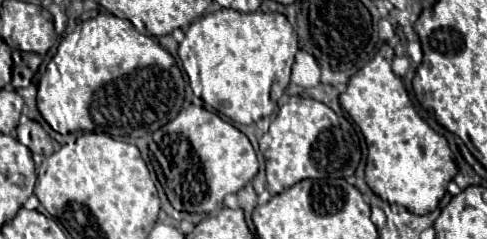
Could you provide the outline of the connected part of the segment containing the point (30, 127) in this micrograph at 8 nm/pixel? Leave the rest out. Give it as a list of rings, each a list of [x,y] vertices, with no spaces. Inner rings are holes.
[[[23,119],[19,125],[17,125],[17,139],[23,143],[23,145],[27,145],[27,148],[31,151],[33,160],[36,165],[36,172],[37,172],[37,167],[47,157],[51,157],[53,153],[57,153],[59,149],[61,149],[61,145],[56,142],[54,139],[52,139],[49,134],[43,129],[43,127],[38,124],[36,121],[33,121],[31,119]]]

